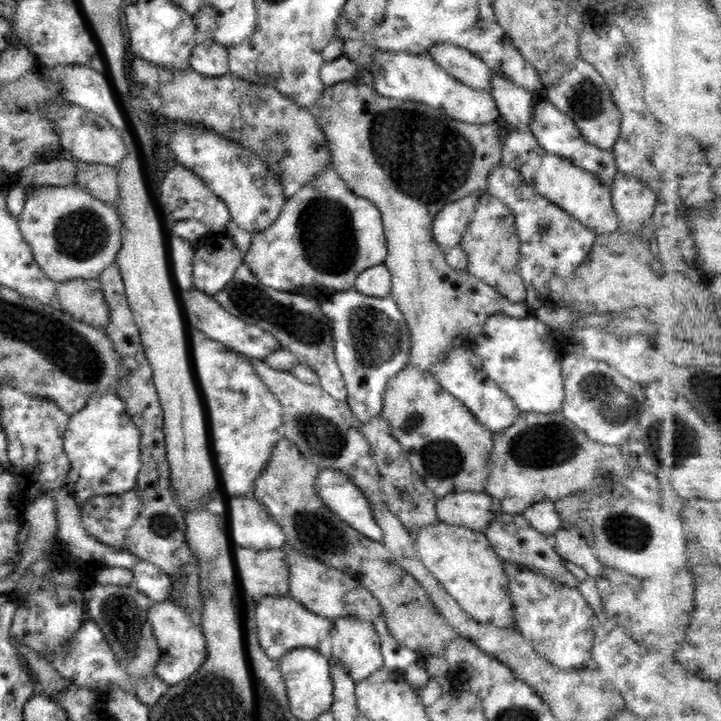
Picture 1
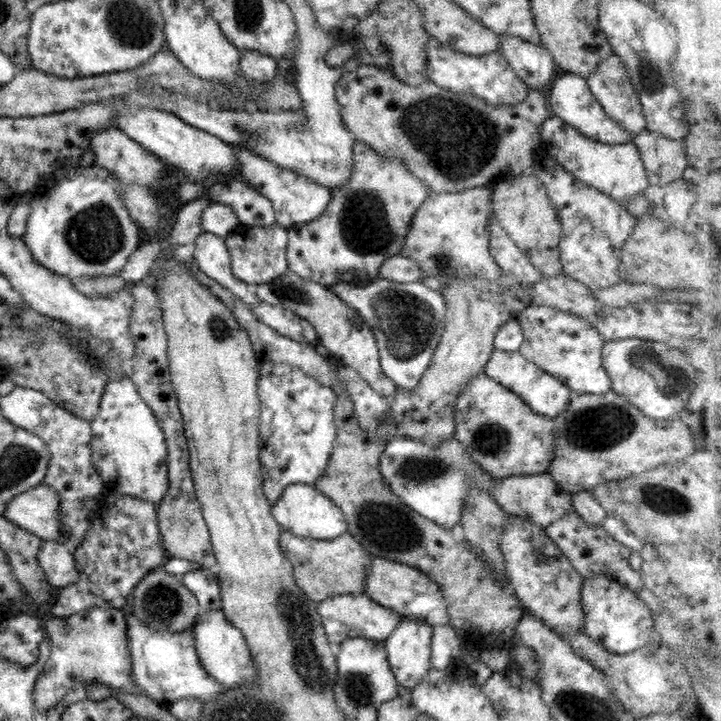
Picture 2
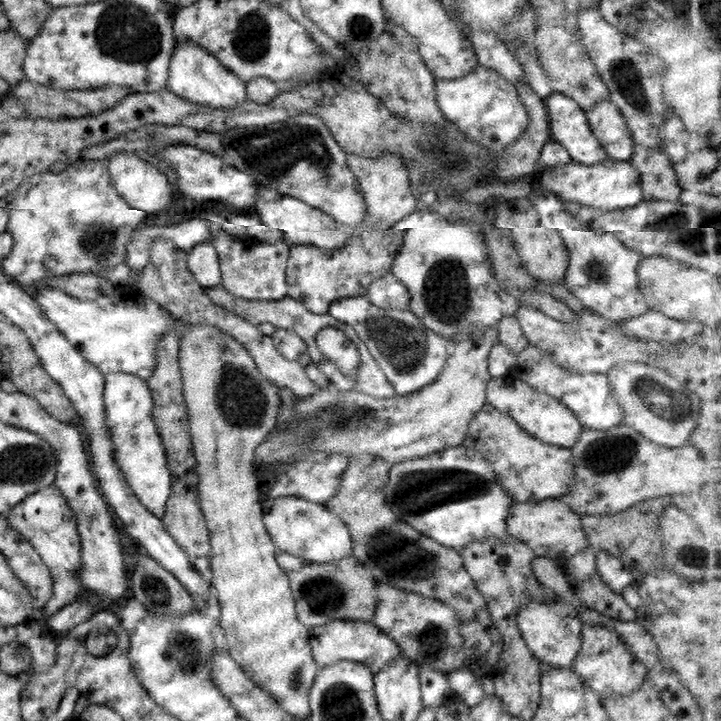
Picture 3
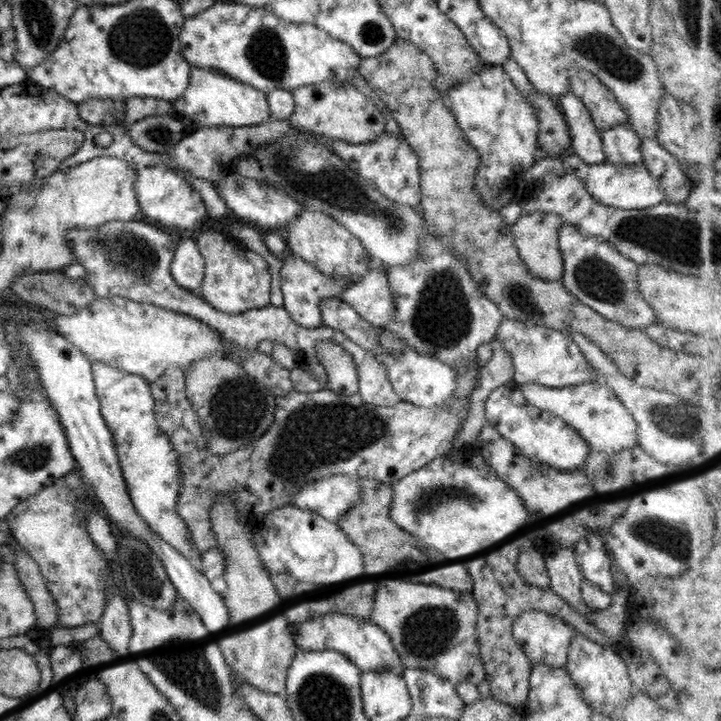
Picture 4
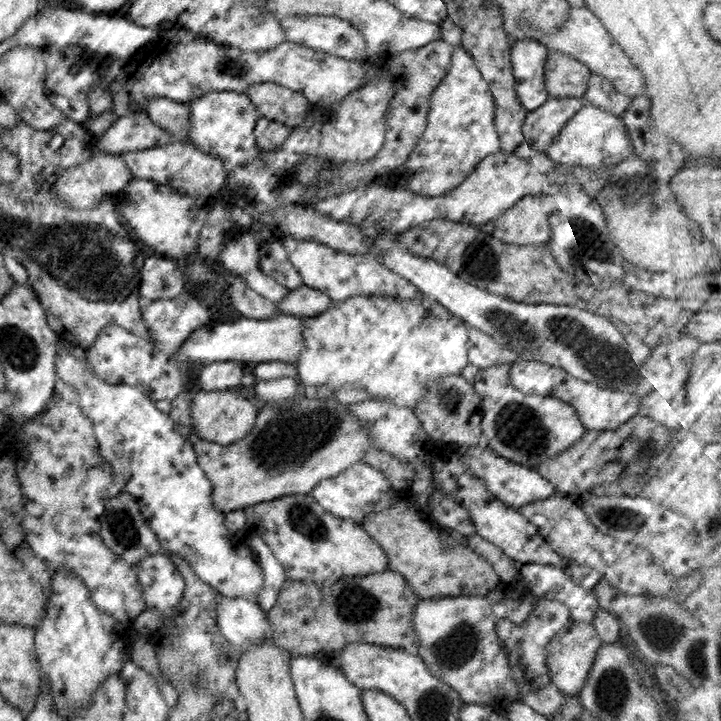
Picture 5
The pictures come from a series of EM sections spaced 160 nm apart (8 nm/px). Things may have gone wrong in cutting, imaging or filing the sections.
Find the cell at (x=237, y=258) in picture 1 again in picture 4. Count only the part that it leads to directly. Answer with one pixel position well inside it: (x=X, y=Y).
(x=235, y=280)

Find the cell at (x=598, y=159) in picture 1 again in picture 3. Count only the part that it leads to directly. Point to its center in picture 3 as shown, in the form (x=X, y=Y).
(x=568, y=126)

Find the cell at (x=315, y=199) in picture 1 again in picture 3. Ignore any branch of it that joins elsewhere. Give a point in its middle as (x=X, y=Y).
(x=315, y=277)

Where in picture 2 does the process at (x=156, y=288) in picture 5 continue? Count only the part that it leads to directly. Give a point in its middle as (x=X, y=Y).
(x=211, y=255)

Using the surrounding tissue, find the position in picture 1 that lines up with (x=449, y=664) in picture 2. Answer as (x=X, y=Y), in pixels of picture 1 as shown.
(x=392, y=679)

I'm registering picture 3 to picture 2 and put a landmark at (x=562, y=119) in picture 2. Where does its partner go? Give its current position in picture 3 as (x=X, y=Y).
(x=556, y=145)

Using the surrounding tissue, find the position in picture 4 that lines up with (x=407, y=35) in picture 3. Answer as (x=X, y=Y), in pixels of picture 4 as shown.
(x=416, y=37)

